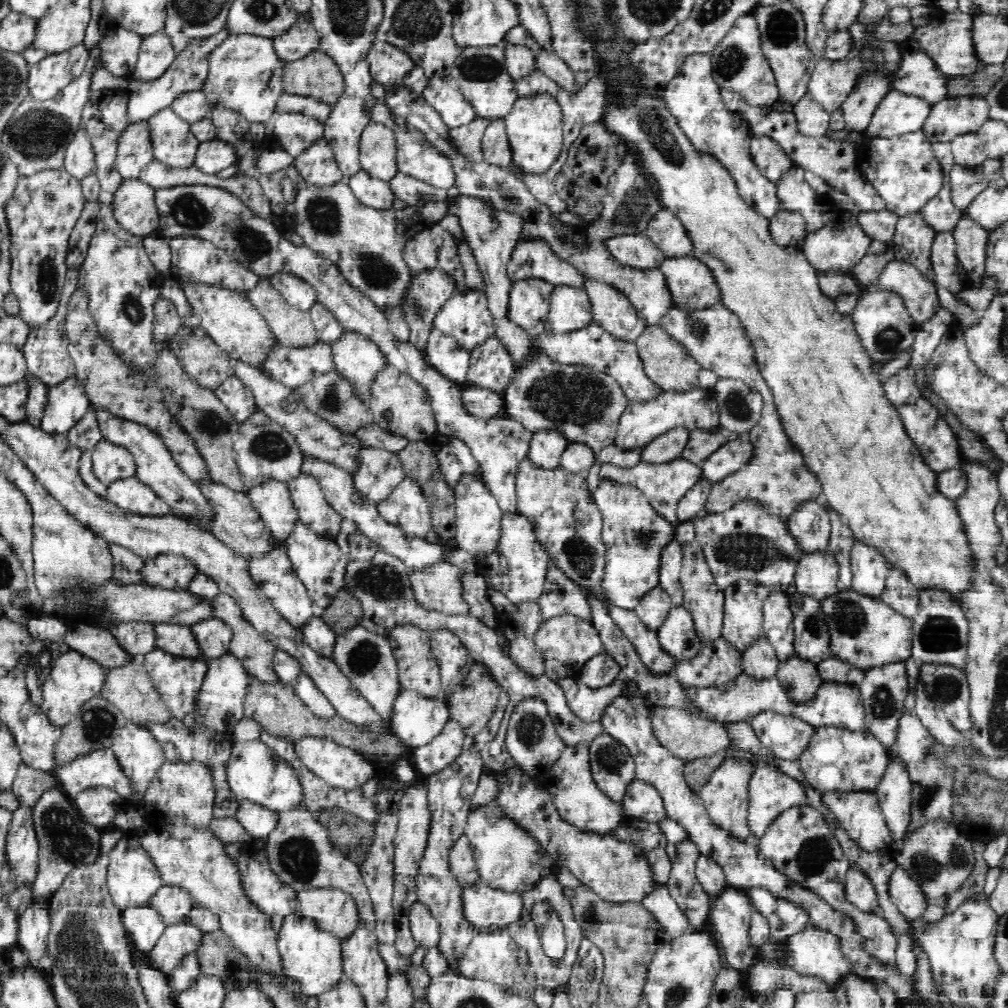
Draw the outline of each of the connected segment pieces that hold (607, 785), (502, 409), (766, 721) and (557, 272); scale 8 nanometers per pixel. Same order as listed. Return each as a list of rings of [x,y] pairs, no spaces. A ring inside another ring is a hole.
[[[606,732],[597,733],[588,748],[591,776],[597,788],[620,805],[626,786],[635,778],[634,761],[627,746]]]
[[[464,385],[463,401],[472,416],[484,422],[499,422],[507,416],[507,404],[503,395],[497,392]]]
[[[774,711],[761,712],[751,720],[756,736],[783,761],[798,761],[819,734],[812,726],[794,715]]]
[[[524,243],[516,246],[507,264],[506,277],[511,283],[537,278],[577,289],[586,288],[588,282],[580,272],[552,255],[552,251],[548,251],[544,243]]]

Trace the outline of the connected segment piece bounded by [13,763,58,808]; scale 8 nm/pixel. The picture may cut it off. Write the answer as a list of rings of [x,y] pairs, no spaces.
[[[24,763],[19,770],[13,791],[21,804],[32,808],[49,787],[58,787],[51,772],[36,770]]]

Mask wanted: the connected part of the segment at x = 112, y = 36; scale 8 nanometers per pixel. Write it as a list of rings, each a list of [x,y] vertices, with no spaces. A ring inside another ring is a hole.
[[[118,29],[103,34],[98,55],[112,76],[130,81],[134,78],[142,38],[134,32]]]

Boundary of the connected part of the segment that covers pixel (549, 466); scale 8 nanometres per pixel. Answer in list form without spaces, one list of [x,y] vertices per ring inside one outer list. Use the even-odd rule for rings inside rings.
[[[538,432],[532,435],[526,459],[532,467],[555,471],[560,467],[560,458],[569,443],[556,432]]]

